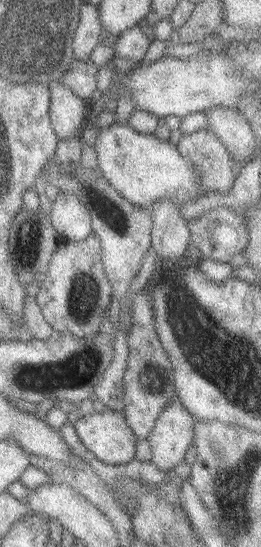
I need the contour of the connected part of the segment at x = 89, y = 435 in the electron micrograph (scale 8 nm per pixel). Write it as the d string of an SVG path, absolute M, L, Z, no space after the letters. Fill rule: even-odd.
M107 409L88 412L75 420L72 426L81 445L101 463L123 468L134 459L137 441L122 412Z

